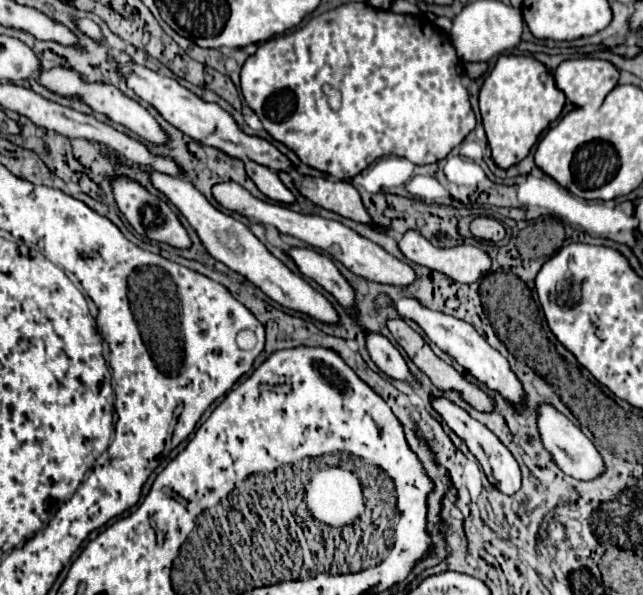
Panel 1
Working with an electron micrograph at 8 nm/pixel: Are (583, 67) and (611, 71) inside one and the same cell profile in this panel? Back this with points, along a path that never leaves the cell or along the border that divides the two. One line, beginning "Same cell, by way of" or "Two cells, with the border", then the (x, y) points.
Same cell, by way of (606, 66)

